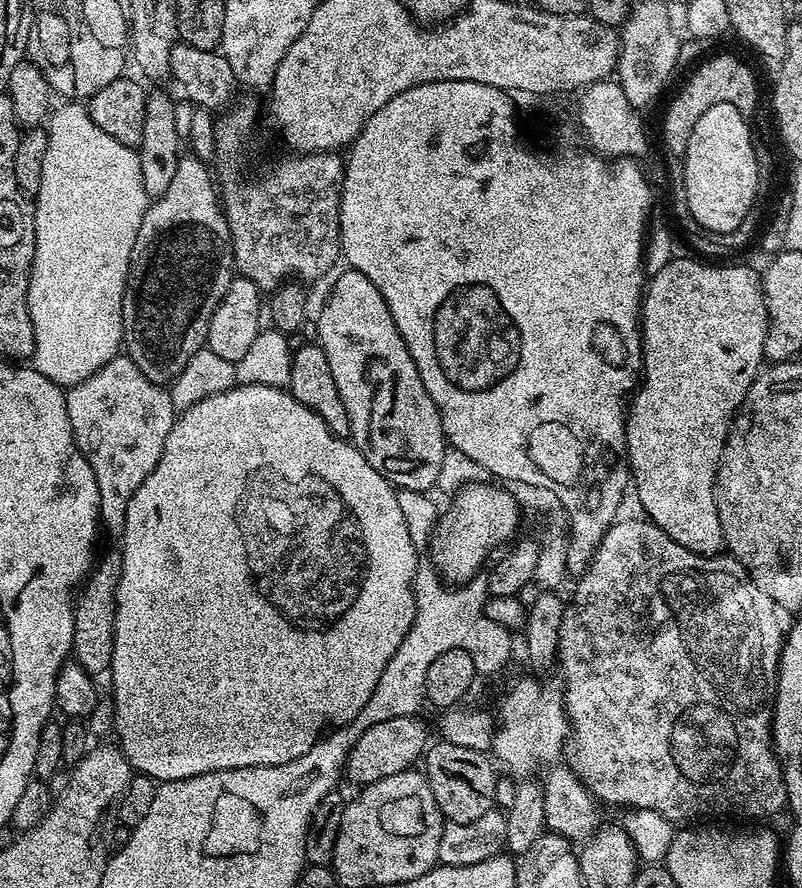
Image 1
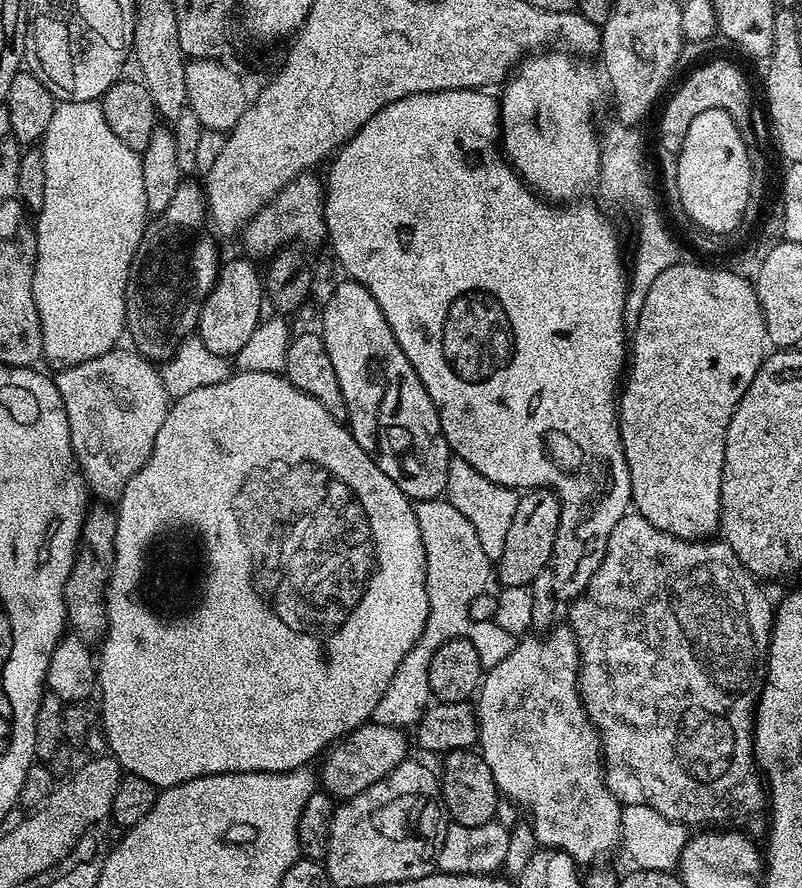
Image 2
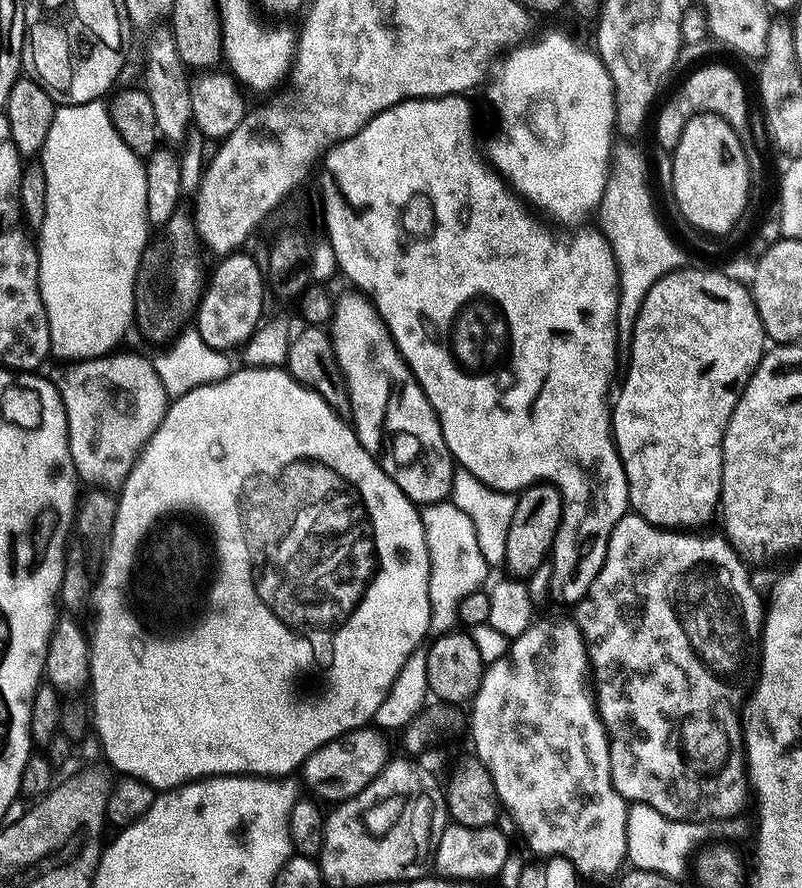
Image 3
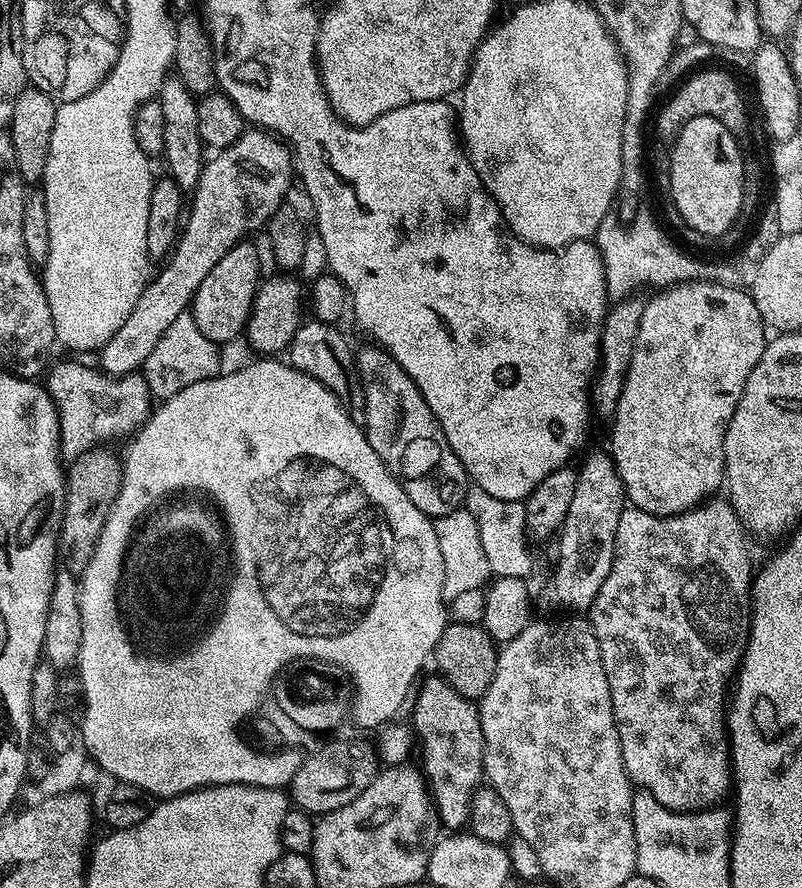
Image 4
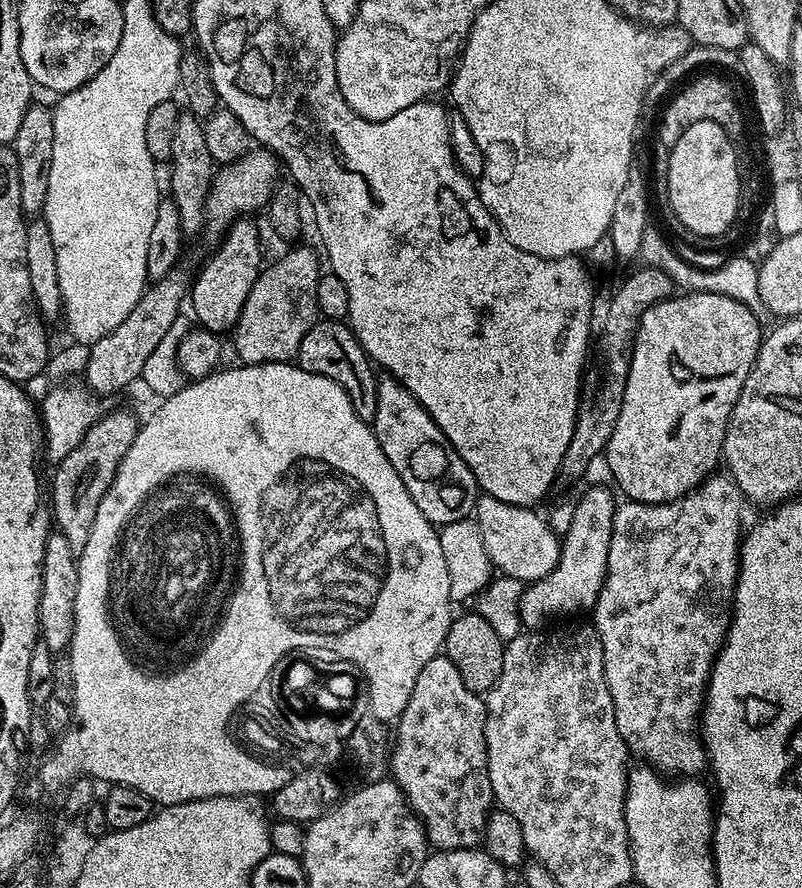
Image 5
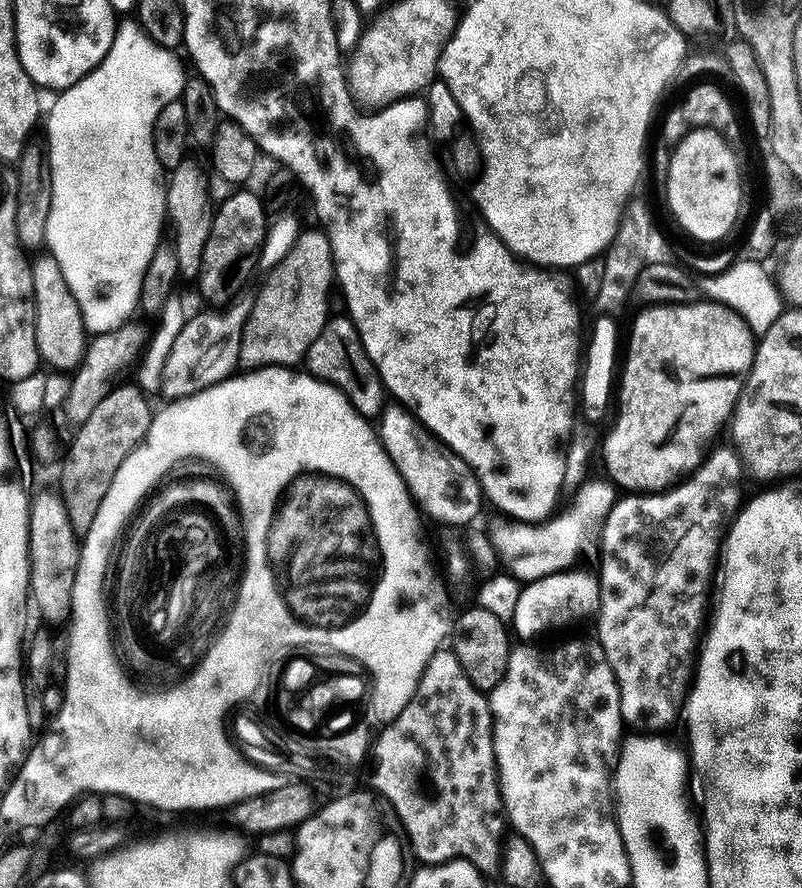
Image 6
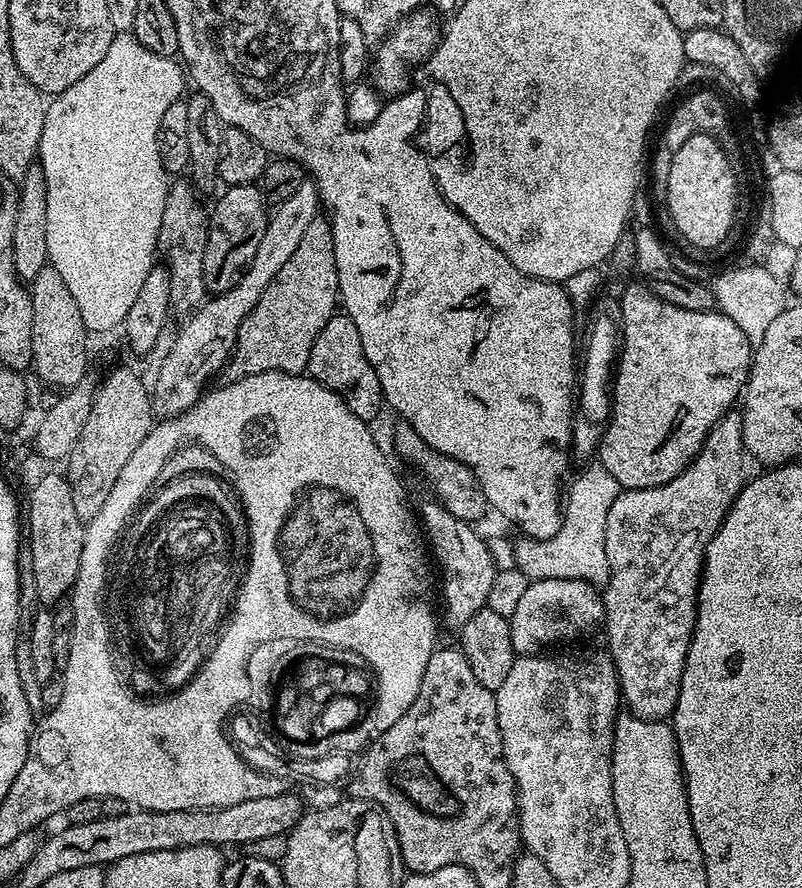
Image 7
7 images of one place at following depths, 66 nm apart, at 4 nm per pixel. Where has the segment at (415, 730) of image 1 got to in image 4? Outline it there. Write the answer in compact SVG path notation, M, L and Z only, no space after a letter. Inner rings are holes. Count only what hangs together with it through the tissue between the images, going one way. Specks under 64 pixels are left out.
M332 740L329 744L321 743L315 752L309 752L305 760L296 768L296 773L290 785L290 800L295 807L309 814L323 814L333 812L358 798L370 782L374 782L378 771L378 757L376 749L364 740Z

